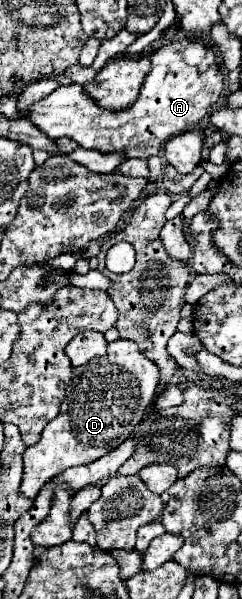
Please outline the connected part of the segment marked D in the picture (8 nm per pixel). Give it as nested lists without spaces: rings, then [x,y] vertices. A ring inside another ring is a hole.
[[[115,340],[109,344],[109,350],[105,356],[99,356],[87,362],[85,366],[73,368],[73,378],[67,384],[67,396],[61,402],[61,410],[57,418],[53,418],[45,426],[41,440],[23,452],[25,472],[23,472],[23,480],[19,488],[21,496],[35,500],[43,484],[47,484],[59,472],[73,466],[81,466],[81,464],[91,464],[99,460],[101,456],[105,456],[107,452],[111,452],[113,448],[117,448],[119,444],[123,444],[133,434],[135,426],[143,420],[157,392],[157,386],[159,386],[159,368],[139,350],[139,346],[133,340]]]

